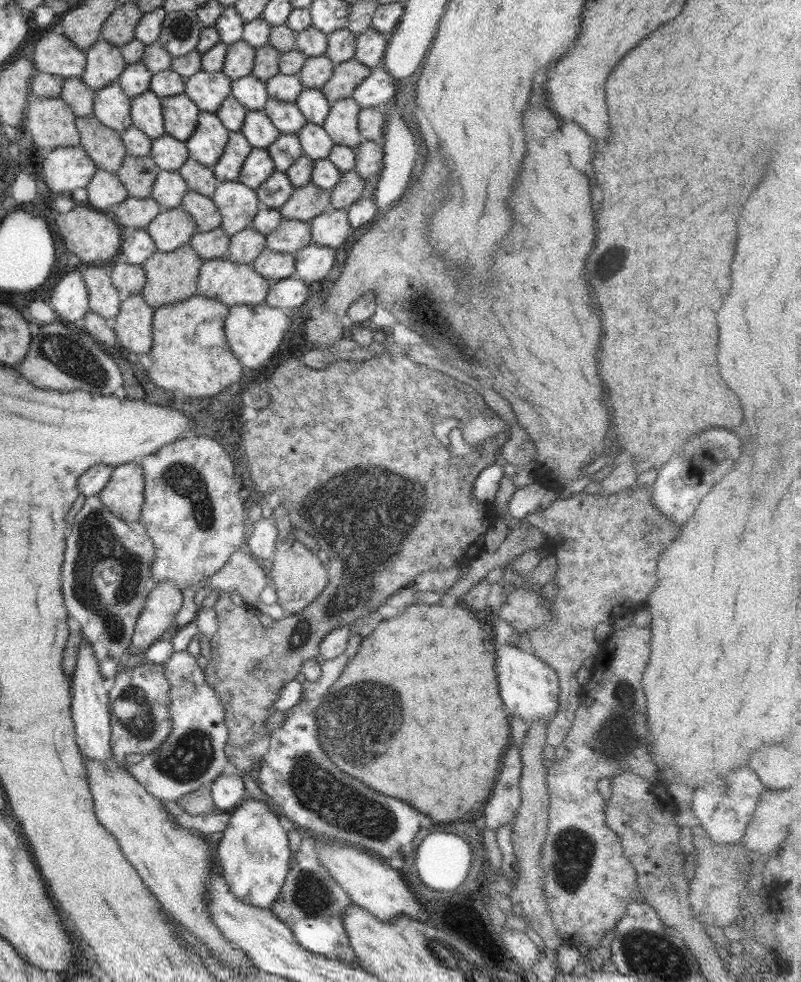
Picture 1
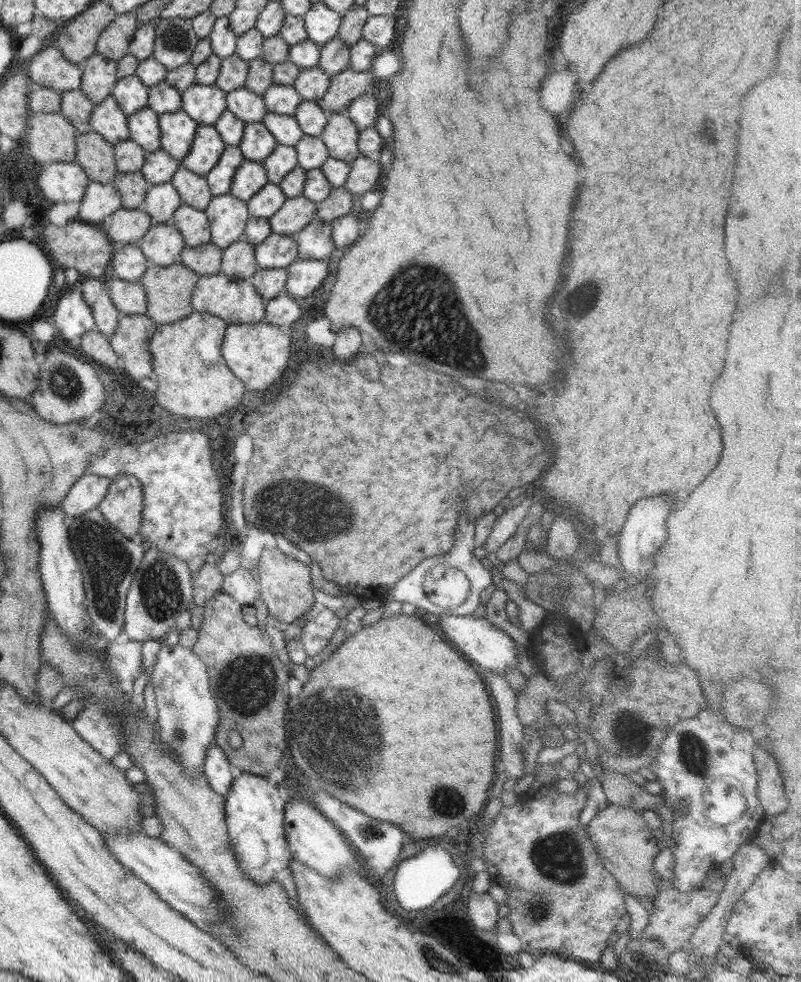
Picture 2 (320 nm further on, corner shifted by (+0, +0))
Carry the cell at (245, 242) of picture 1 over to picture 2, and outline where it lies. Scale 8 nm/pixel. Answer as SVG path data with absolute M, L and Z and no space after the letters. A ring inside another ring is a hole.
M244 238L223 249L220 273L227 278L248 280L258 269L255 246Z

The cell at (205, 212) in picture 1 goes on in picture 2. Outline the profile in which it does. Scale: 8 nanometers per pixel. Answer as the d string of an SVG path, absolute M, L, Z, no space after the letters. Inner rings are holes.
M181 205L170 223L180 231L186 247L194 248L211 241L210 222L204 211Z

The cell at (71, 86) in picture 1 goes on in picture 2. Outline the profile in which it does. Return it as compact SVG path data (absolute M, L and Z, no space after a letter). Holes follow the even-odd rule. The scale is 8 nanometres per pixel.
M68 90L61 93L61 115L67 118L78 134L90 133L89 120L95 104L81 91Z

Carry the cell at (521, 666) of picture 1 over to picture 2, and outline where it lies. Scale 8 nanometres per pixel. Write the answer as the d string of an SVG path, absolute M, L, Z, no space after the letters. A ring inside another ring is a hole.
M481 613L470 616L448 616L441 614L438 617L430 617L442 636L451 646L456 646L456 650L464 656L468 656L474 664L478 664L482 670L496 672L505 677L508 668L516 668L518 655L516 642L504 630L492 625Z

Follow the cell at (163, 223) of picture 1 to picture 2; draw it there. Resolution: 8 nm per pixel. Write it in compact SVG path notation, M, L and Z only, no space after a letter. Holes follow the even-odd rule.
M171 223L153 224L134 244L142 249L151 264L158 266L180 263L182 251L186 248L184 237Z

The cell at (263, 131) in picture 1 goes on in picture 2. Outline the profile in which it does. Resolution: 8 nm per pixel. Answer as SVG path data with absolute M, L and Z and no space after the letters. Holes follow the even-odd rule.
M262 121L245 123L239 148L245 160L264 163L276 147L277 141L272 137Z

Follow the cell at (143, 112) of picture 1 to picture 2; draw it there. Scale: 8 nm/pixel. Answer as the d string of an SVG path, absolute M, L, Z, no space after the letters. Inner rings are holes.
M146 106L142 110L135 111L128 117L130 139L136 142L147 153L161 149L159 114Z

